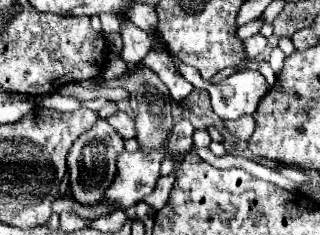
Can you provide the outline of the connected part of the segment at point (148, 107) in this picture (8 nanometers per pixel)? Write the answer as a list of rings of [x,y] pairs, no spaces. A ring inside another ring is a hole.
[[[142,68],[142,70],[136,70],[134,74],[130,76],[124,76],[124,78],[116,78],[116,80],[107,80],[104,78],[95,78],[79,82],[85,88],[92,88],[97,85],[100,88],[126,88],[130,92],[130,104],[132,104],[132,110],[134,110],[134,122],[136,122],[136,140],[140,144],[140,150],[146,150],[146,152],[152,152],[152,150],[160,150],[164,148],[166,144],[166,138],[170,134],[170,130],[174,128],[174,120],[172,120],[172,114],[170,114],[170,92],[168,88],[164,86],[164,82],[148,68]]]

